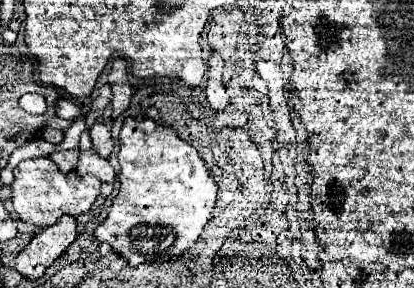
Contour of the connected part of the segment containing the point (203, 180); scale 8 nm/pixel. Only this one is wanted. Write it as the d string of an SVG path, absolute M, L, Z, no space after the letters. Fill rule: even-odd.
M125 118L119 134L119 164L119 194L113 199L105 222L97 226L95 238L107 242L117 254L125 256L127 262L131 262L131 266L163 260L167 258L163 256L167 252L163 252L159 244L153 244L155 240L133 240L133 234L141 234L141 224L145 228L145 220L153 220L155 212L157 226L165 226L165 222L171 226L169 258L181 256L187 250L187 246L193 246L197 242L197 238L203 232L203 226L211 220L211 216L205 216L209 212L203 204L207 200L217 200L217 184L213 182L203 158L199 158L199 152L187 142L179 140L175 130L169 126L161 126L151 118ZM117 228L123 228L121 234L117 234Z

